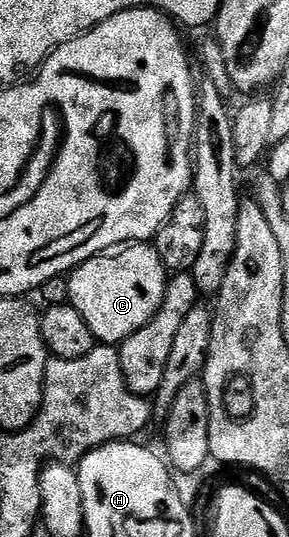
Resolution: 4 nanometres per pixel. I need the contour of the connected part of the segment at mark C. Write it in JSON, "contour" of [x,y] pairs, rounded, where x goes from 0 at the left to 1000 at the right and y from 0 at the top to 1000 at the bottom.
{"contour":[[[450,453],[388,475],[301,482],[232,516],[235,566],[287,587],[325,629],[353,642],[415,644],[550,579],[571,547],[578,503],[550,467],[516,453]]]}

